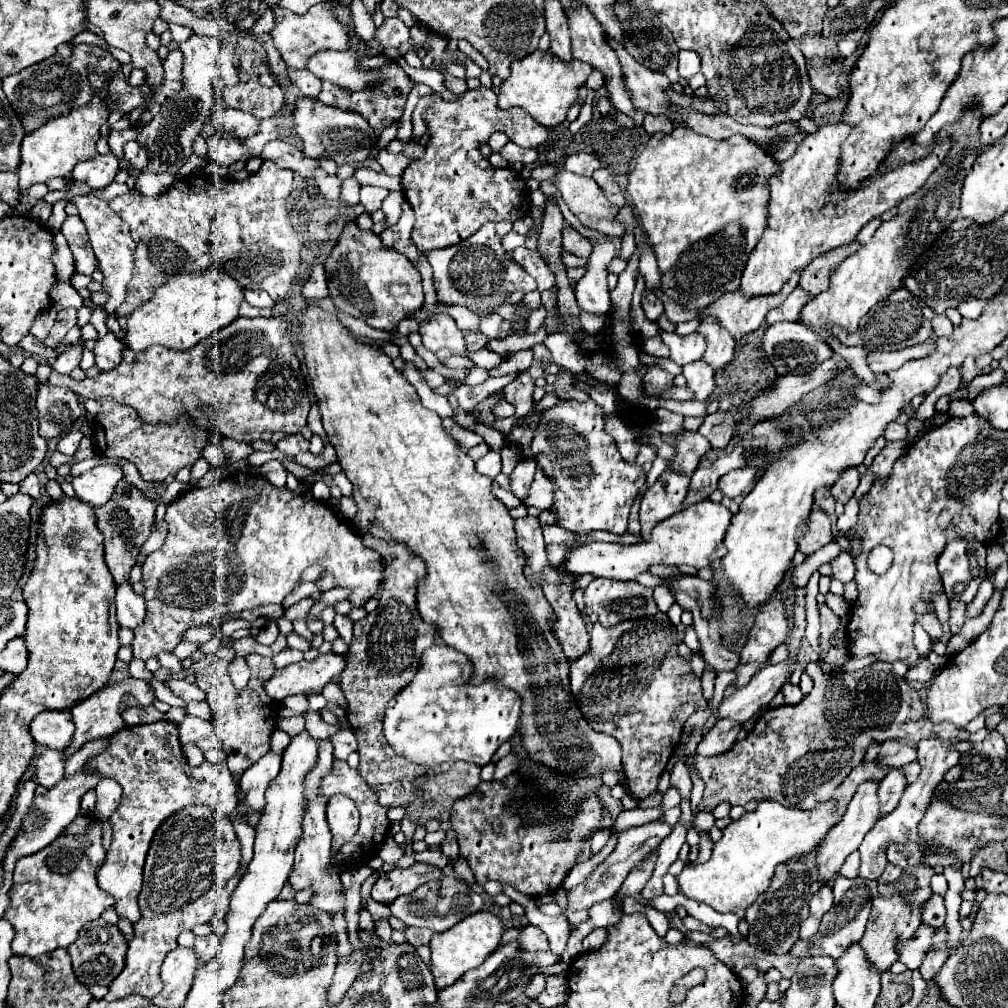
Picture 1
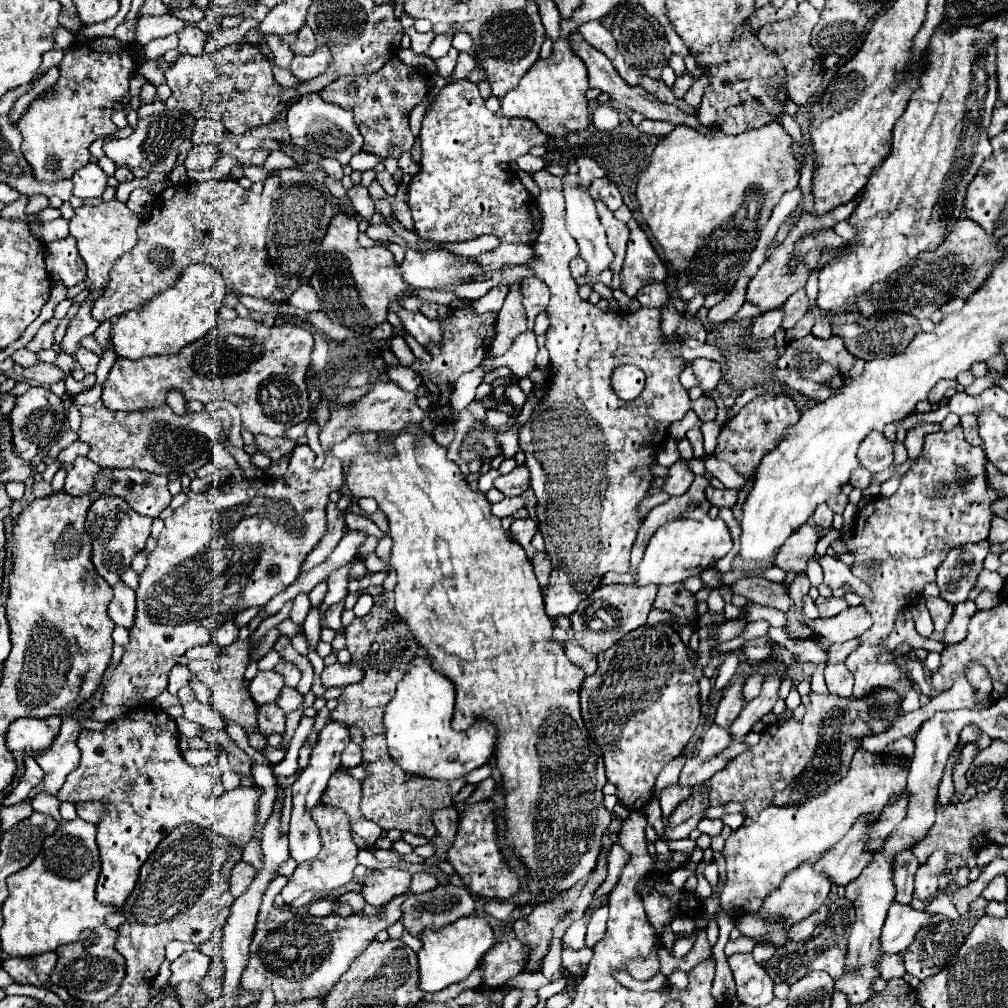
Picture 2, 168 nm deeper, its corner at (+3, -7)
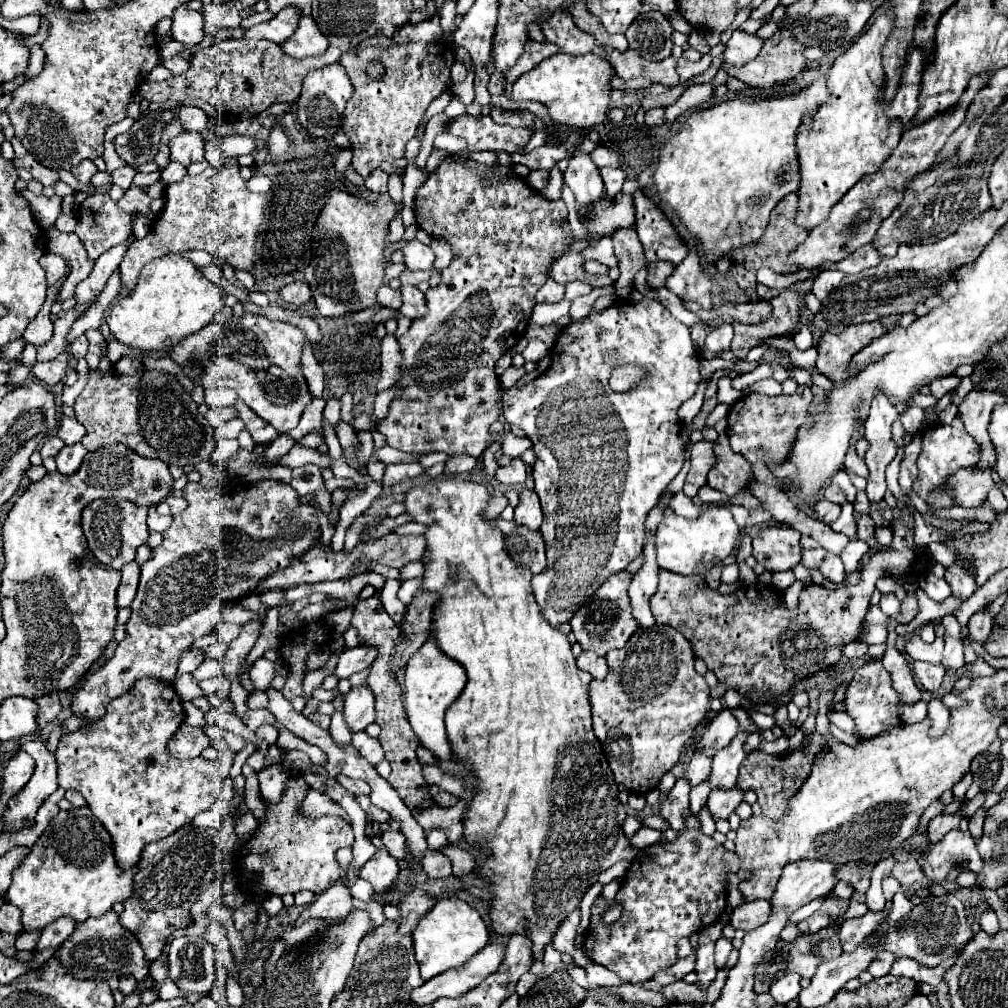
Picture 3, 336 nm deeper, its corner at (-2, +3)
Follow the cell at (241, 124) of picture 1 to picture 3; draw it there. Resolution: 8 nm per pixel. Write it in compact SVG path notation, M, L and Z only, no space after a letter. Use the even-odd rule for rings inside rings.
M181 106L177 110L177 120L181 122L181 126L189 132L201 132L207 126L207 116L203 110L193 108L193 106Z

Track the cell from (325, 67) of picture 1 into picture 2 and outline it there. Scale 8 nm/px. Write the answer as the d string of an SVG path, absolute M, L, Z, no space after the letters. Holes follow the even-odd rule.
M320 46L312 56L296 56L290 64L290 72L300 80L300 82L308 82L320 74L326 72L328 64L332 60L332 52L328 46Z

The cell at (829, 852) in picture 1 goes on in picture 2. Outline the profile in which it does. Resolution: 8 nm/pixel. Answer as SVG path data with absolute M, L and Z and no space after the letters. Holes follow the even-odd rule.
M800 864L798 868L794 868L792 872L788 872L788 876L782 880L780 888L776 892L772 892L772 896L768 896L768 900L764 900L764 906L760 908L760 916L766 916L766 920L776 920L776 918L784 918L786 924L796 924L802 918L810 916L814 910L818 910L818 906L824 904L824 900L828 898L832 888L832 882L828 880L828 876L820 870L814 868L814 864Z

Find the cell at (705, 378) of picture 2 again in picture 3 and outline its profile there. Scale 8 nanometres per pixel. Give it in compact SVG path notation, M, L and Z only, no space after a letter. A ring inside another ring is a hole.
M721 324L717 328L713 328L711 332L707 332L707 340L705 340L705 348L709 350L729 350L733 338L733 326L731 324Z

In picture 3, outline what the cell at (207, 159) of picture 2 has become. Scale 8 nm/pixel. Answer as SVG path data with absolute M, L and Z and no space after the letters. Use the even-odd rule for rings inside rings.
M181 132L169 142L171 160L189 166L203 160L203 138L197 132Z

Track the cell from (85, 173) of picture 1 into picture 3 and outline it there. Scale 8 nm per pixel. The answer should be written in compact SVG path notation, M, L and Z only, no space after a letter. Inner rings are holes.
M85 160L85 162L81 162L79 166L73 166L71 168L71 174L81 182L81 184L89 184L89 180L93 178L93 174L97 172L97 168L95 168L95 164L91 162L91 160Z

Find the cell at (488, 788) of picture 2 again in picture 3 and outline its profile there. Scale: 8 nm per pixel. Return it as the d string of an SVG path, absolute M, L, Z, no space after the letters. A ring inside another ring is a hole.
M459 800L453 808L439 808L437 804L431 804L429 808L415 812L415 818L423 826L425 832L443 830L449 842L457 842L463 834L463 826L459 820L465 810L467 810L467 804L463 800Z

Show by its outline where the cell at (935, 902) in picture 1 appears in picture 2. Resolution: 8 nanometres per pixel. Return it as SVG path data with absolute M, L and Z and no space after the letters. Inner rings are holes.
M894 902L888 910L888 918L882 932L884 954L888 952L904 952L916 938L916 934L930 924L936 914L926 910L914 910L910 906Z

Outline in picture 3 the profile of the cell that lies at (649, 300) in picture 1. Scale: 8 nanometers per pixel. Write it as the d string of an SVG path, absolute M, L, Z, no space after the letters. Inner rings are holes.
M651 262L649 264L649 284L653 288L665 286L665 280L673 274L675 266L671 262Z

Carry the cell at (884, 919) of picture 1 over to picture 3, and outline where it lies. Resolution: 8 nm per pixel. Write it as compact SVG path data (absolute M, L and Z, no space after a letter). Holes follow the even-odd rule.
M951 830L943 836L943 840L935 844L935 852L927 854L927 860L923 860L921 868L923 874L931 876L929 880L945 880L951 868L961 866L965 860L969 862L969 870L973 872L979 872L983 866L971 832Z

